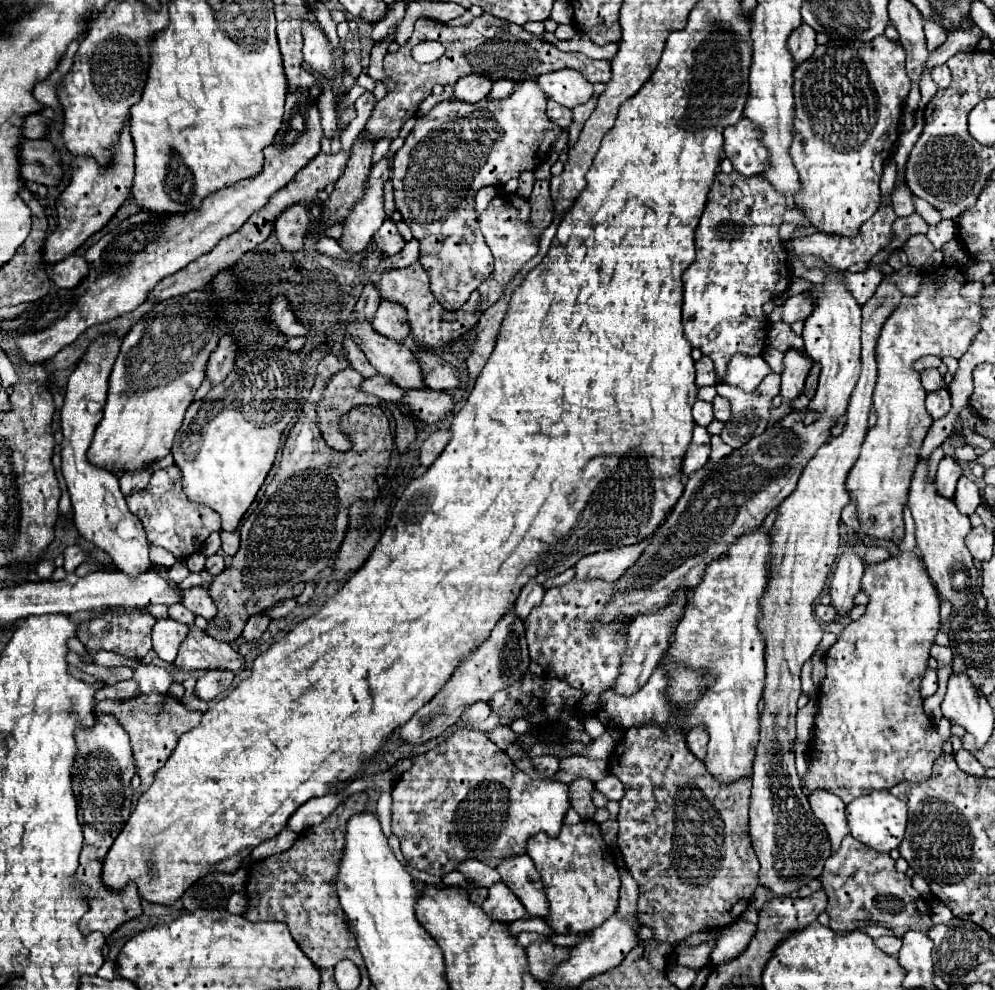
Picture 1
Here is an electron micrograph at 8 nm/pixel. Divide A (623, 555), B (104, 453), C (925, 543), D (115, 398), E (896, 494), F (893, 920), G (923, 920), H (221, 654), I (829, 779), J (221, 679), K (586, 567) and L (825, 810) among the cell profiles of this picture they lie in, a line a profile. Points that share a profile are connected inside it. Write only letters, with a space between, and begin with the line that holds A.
A K
B D
C
E
F G
H
I
J
L

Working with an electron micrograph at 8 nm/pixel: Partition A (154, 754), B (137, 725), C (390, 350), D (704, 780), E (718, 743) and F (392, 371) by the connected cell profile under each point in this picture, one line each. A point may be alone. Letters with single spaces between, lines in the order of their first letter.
A B
C F
D
E

